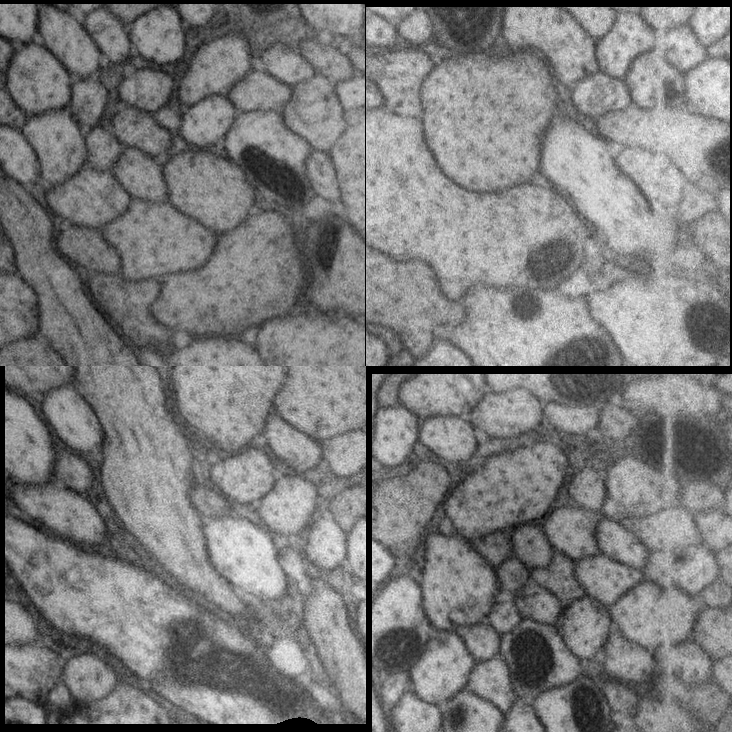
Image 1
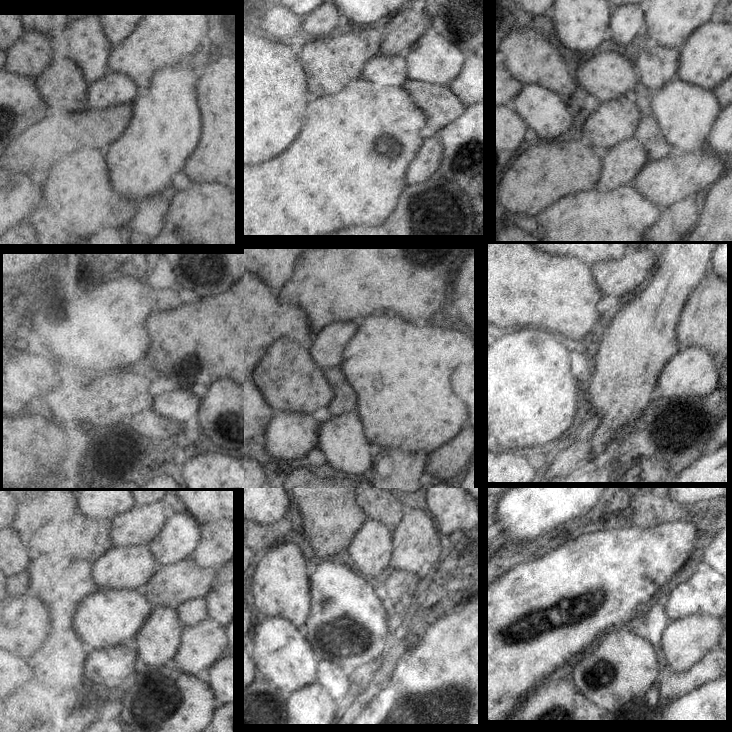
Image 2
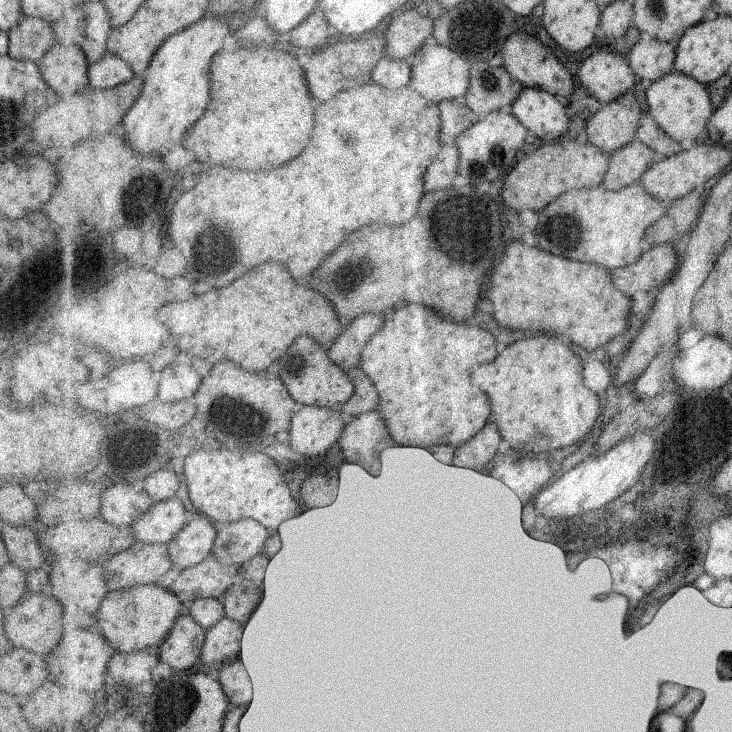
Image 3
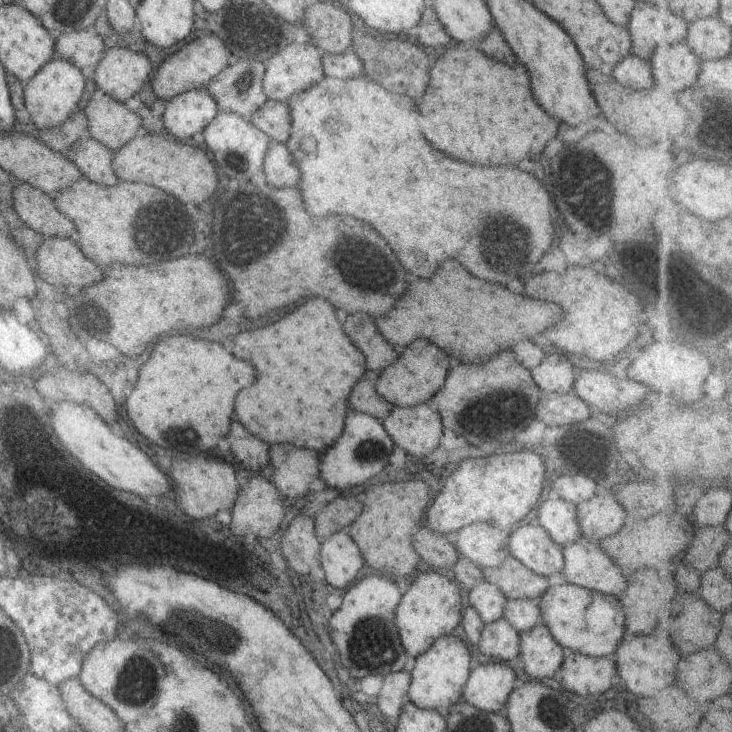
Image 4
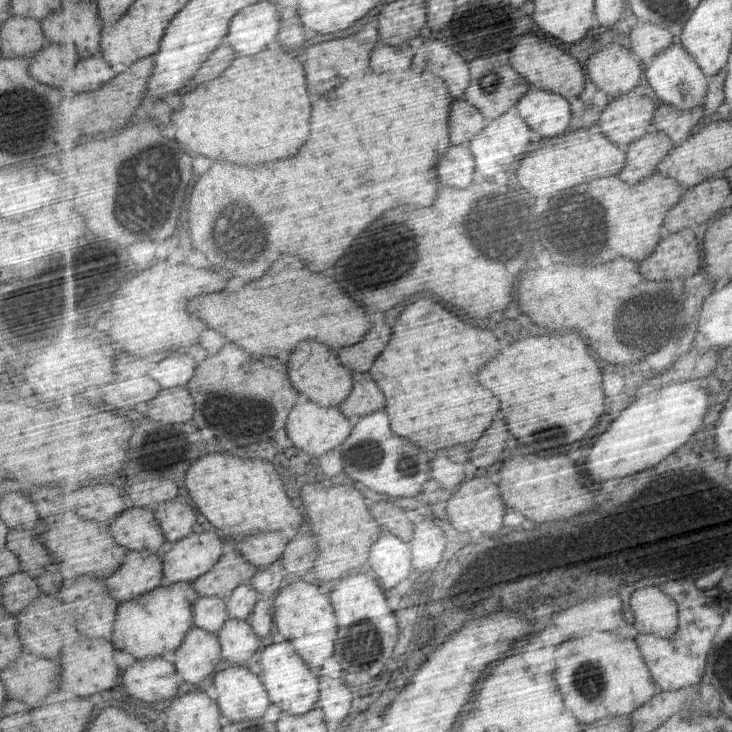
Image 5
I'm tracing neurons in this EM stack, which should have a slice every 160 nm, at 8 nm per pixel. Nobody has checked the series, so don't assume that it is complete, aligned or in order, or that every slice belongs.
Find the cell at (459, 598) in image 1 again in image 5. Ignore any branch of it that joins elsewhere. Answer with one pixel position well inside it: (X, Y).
(305, 616)

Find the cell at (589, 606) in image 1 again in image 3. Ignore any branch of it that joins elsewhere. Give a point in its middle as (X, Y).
(182, 651)

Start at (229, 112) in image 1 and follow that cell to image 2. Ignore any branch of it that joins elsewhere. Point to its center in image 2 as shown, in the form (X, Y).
(544, 111)

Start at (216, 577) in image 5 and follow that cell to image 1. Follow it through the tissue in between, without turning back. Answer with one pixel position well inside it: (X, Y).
(557, 577)

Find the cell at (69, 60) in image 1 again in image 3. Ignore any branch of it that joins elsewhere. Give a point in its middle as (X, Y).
(678, 0)

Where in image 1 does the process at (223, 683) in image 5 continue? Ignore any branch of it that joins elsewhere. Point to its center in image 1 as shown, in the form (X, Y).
(489, 679)

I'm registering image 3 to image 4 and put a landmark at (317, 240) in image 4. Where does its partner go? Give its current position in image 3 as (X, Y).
(414, 240)

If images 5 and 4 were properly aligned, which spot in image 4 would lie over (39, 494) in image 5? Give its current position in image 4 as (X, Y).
(692, 494)

